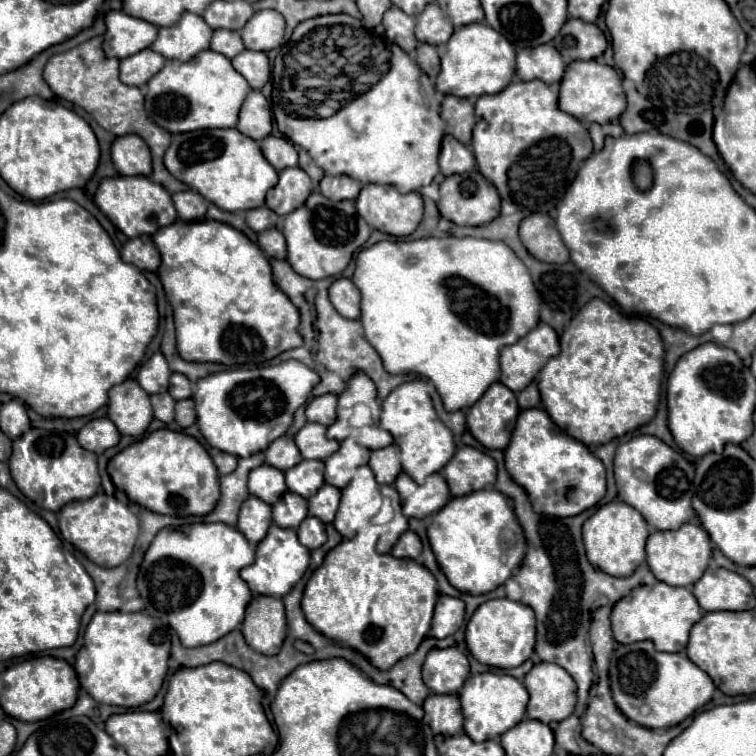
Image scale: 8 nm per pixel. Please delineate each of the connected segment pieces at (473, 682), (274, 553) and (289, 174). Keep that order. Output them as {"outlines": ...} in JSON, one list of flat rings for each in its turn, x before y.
{"outlines":[[[491,672,469,676,467,684,463,684,459,692,459,698,463,706,463,716,465,716,465,732,475,742,501,736,509,728,519,724,525,716,525,708,529,702,529,694,517,678,507,674,491,674]],[[273,524,267,532,267,536,257,546,257,558,251,566,241,570,241,578,247,582,247,586,257,594,267,596,285,596,291,592,291,588,301,580,309,566,309,550,303,548,297,540,297,530,293,528,279,528]],[[285,168,279,172,279,184,267,192,267,208,279,216,287,216,305,204,311,190,311,178,301,168]]]}

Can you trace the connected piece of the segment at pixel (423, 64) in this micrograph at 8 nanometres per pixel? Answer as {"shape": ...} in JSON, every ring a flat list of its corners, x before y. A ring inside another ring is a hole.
{"shape":[[419,44,417,46,417,64,431,80,435,80,435,76,439,74,437,48,431,46,431,44]]}

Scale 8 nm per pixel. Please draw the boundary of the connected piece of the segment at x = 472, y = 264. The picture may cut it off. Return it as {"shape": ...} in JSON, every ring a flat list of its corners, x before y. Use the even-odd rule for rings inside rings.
{"shape":[[445,236,445,238,401,240,401,242,377,242,377,244,369,246,369,248,363,248,357,254,353,282,361,290,361,324,363,324,365,336,367,336,369,344,379,352,379,356,383,360,383,366,387,368,387,372,395,372,395,374,415,372,419,376,429,378,435,384,437,392,441,394,443,406,445,406,447,412,465,410,471,404,475,404,475,400,479,400,479,396,483,396,483,392,493,382,497,382,499,376,501,376,501,370,499,370,499,352,501,352,501,346,515,344,519,338,523,338,527,332,531,332,531,328,535,328,539,324,539,292,533,286,533,280,531,280,531,274,529,274,527,266,503,242,491,242,491,240,469,238,469,236,465,236,465,238]]}

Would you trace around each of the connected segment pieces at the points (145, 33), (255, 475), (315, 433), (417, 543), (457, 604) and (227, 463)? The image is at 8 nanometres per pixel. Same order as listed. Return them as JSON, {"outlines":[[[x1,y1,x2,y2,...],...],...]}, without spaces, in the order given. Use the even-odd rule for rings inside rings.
{"outlines":[[[123,10,109,12,105,22,107,32,103,50,107,52,107,56,131,56,135,52,141,52,143,48,149,48,157,36,155,24,145,22,141,18,133,18]],[[267,464,251,470,249,476,249,492,257,498,261,498,267,504,275,504,281,500,283,492,287,492,283,472,277,468,271,468]],[[307,422,295,436,295,444,305,460,325,460,339,450,337,440,325,436,327,428,323,424]],[[407,530,407,532,399,538,399,542,393,546,391,554,393,554,395,558,413,558,413,560,415,560,415,558,421,554,421,540,419,540,419,536,417,536,415,532]],[[441,594,435,606,433,624,431,624,431,636,433,638,447,638,459,630,465,616,465,604,459,598,451,598]],[[211,450,211,458,219,470,219,474,229,474,237,468,237,456,231,456,221,450]]]}

